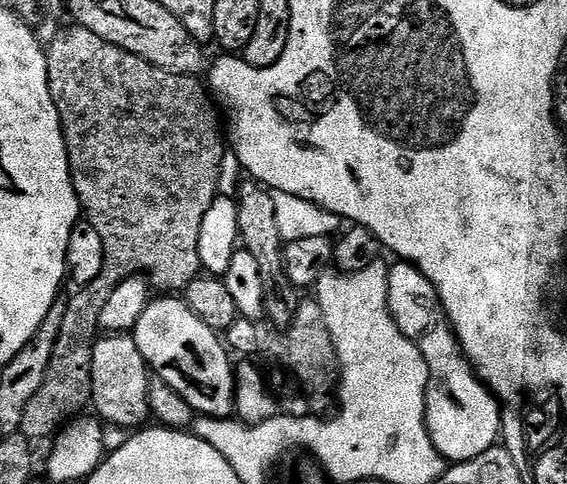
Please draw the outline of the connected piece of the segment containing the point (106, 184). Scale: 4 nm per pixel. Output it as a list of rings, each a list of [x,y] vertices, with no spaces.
[[[72,24],[69,27],[69,30],[62,31],[52,43],[47,43],[48,83],[50,84],[52,99],[60,113],[60,123],[64,129],[64,143],[68,153],[72,183],[80,201],[83,217],[90,224],[94,224],[98,236],[102,236],[104,263],[100,275],[90,285],[79,287],[75,291],[77,294],[73,298],[67,299],[66,316],[62,316],[62,330],[58,332],[58,340],[54,344],[54,354],[50,360],[46,378],[42,380],[42,388],[38,388],[38,392],[34,392],[34,400],[30,400],[30,404],[26,404],[26,412],[22,416],[19,433],[29,440],[37,440],[36,438],[51,439],[65,423],[69,423],[85,409],[83,406],[87,407],[91,403],[90,364],[92,363],[92,349],[98,337],[100,313],[102,308],[106,308],[106,300],[110,300],[114,288],[118,288],[118,284],[122,280],[143,276],[155,289],[157,286],[160,292],[182,292],[190,284],[190,280],[201,277],[202,267],[198,256],[198,232],[202,232],[202,220],[206,217],[206,208],[210,208],[212,201],[218,197],[220,169],[226,153],[226,138],[222,133],[222,118],[218,113],[217,103],[214,101],[209,87],[199,77],[166,72],[162,68],[142,60],[142,56],[134,56],[130,52],[102,40],[102,36],[94,36],[94,32],[90,32],[85,26]]]

